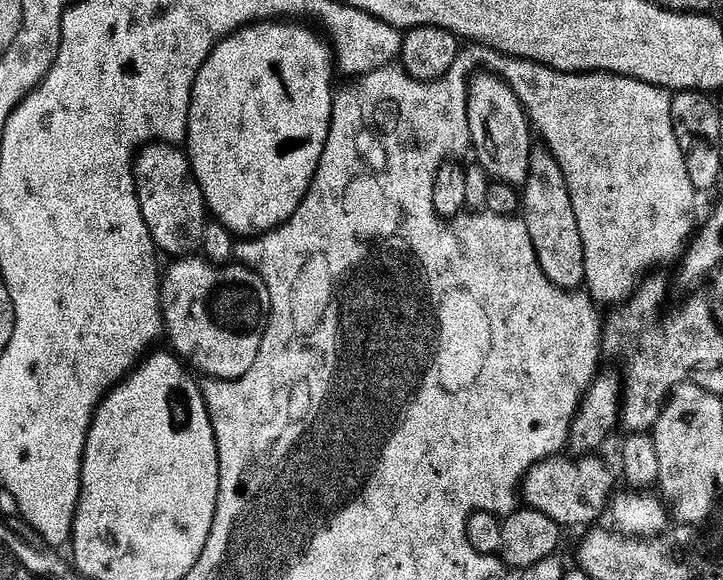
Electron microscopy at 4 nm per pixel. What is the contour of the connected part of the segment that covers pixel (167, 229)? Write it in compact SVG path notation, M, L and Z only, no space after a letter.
M153 141L139 149L133 161L133 172L142 216L157 249L169 256L193 253L203 241L208 211L204 195L192 175L187 153L177 145Z

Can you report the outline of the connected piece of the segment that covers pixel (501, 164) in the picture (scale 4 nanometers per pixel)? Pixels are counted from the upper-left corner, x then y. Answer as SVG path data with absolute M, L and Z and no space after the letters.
M487 70L471 77L468 86L468 121L471 151L476 152L475 163L481 164L493 181L501 180L518 190L523 189L530 174L534 129L522 102L507 80Z

